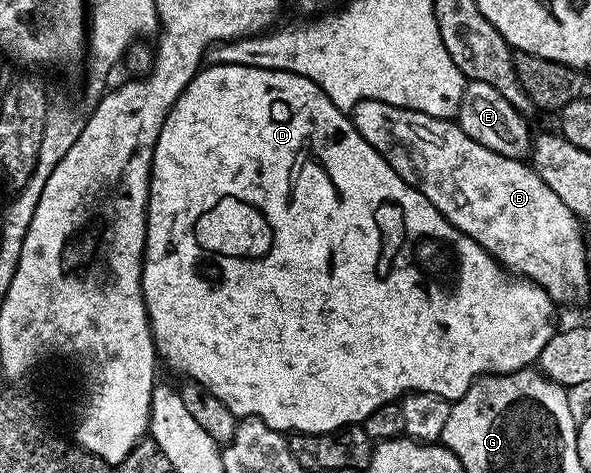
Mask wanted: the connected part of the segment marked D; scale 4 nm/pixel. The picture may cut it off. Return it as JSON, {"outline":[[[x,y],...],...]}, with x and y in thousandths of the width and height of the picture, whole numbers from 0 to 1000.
{"outline":[[[350,137],[350,140],[345,140],[345,142],[343,142],[343,144],[342,144],[342,146],[338,146],[338,150],[337,150],[337,152],[335,152],[335,154],[332,154],[332,159],[330,159],[330,161],[328,161],[328,163],[327,163],[327,171],[320,171],[320,180],[313,180],[313,188],[311,188],[311,190],[310,190],[310,195],[308,195],[308,197],[306,197],[306,205],[299,205],[299,214],[298,214],[298,216],[296,216],[296,220],[294,220],[294,222],[293,222],[293,230],[286,230],[286,247],[279,247],[279,264],[272,264],[272,290],[266,290],[266,307],[264,307],[264,309],[262,309],[262,321],[261,321],[261,323],[259,323],[259,340],[257,340],[257,342],[255,342],[255,397],[254,397],[254,400],[252,400],[252,416],[250,416],[250,419],[249,419],[249,507],[247,507],[247,510],[245,510],[245,526],[244,526],[244,529],[242,529],[242,634],[244,634],[244,636],[245,636],[245,645],[247,645],[247,647],[249,647],[249,672],[250,672],[250,674],[254,674],[254,679],[255,679],[255,708],[257,708],[257,712],[261,712],[261,715],[262,715],[262,738],[264,738],[264,744],[266,744],[266,751],[267,751],[267,757],[269,757],[269,759],[271,759],[271,761],[274,761],[274,765],[276,765],[276,759],[277,759],[277,763],[279,763],[279,765],[283,765],[283,767],[284,767],[284,772],[286,772],[286,774],[289,774],[289,776],[291,776],[291,780],[293,780],[293,782],[296,782],[296,784],[305,784],[305,789],[306,789],[306,791],[310,791],[310,793],[316,793],[316,795],[310,795],[310,797],[315,797],[315,799],[316,799],[316,801],[318,801],[318,803],[321,803],[321,808],[325,808],[325,810],[338,810],[338,812],[340,812],[340,816],[342,816],[342,818],[345,818],[345,820],[347,820],[347,822],[354,822],[354,831],[360,831],[360,839],[367,839],[367,841],[369,841],[369,844],[371,844],[371,846],[372,846],[372,848],[381,848],[381,856],[382,856],[382,858],[384,858],[384,860],[386,860],[386,863],[387,863],[387,867],[391,867],[391,869],[393,869],[393,871],[394,871],[394,875],[398,875],[398,877],[399,877],[399,882],[403,882],[403,884],[404,884],[404,886],[406,886],[406,888],[415,888],[415,886],[440,886],[440,888],[442,888],[442,892],[445,892],[445,894],[447,894],[447,896],[448,896],[448,899],[455,899],[455,901],[457,901],[457,903],[459,903],[459,905],[462,905],[462,907],[464,907],[464,911],[477,911],[477,913],[481,913],[481,915],[511,915],[511,913],[516,913],[516,911],[521,911],[521,913],[523,913],[523,915],[543,915],[543,913],[545,913],[545,911],[569,911],[569,909],[570,909],[570,907],[572,907],[572,905],[574,905],[574,903],[592,903],[592,901],[596,901],[596,899],[607,899],[607,896],[613,896],[613,892],[614,892],[614,886],[616,886],[616,884],[618,884],[618,882],[624,882],[624,873],[631,873],[631,865],[645,865],[645,856],[651,856],[651,854],[653,854],[653,852],[667,852],[667,850],[670,850],[670,848],[675,848],[675,846],[680,846],[680,841],[682,841],[682,837],[684,837],[684,835],[687,835],[687,833],[689,833],[689,829],[690,829],[690,827],[717,827],[717,829],[719,829],[719,831],[739,831],[739,833],[741,833],[741,835],[745,835],[745,837],[746,837],[746,839],[753,839],[753,841],[755,841],[755,844],[760,844],[760,846],[765,846],[765,848],[768,848],[768,846],[773,846],[773,844],[777,844],[777,841],[780,841],[780,839],[782,839],[782,837],[783,837],[783,835],[785,835],[785,831],[787,831],[787,829],[790,829],[790,827],[792,827],[792,822],[795,822],[795,820],[797,820],[797,814],[799,814],[799,810],[802,810],[802,808],[804,808],[804,803],[805,803],[805,801],[809,801],[809,799],[812,799],[812,795],[821,795],[821,793],[853,793],[853,791],[854,791],[854,789],[861,789],[861,786],[863,786],[863,784],[883,784],[883,782],[887,782],[887,780],[892,780],[892,778],[897,778],[897,776],[898,776],[898,774],[900,774],[900,770],[904,770],[904,767],[905,767],[905,765],[907,765],[907,761],[910,761],[910,757],[912,757],[912,748],[914,748],[914,746],[915,746],[915,738],[922,738],[922,729],[924,729],[924,727],[926,727],[926,725],[927,725],[927,721],[931,721],[931,719],[932,719],[932,712],[934,712],[934,708],[937,708],[937,706],[939,706],[939,702],[941,702],[941,698],[942,698],[942,685],[939,685],[939,655],[942,655],[942,649],[941,649],[941,643],[939,643],[939,641],[937,641],[937,638],[936,638],[936,634],[932,634],[932,632],[931,632],[931,628],[929,628],[929,626],[926,626],[926,622],[922,622],[922,619],[920,619],[920,615],[919,615],[919,613],[917,613],[917,611],[914,611],[914,607],[912,607],[912,605],[909,605],[909,600],[905,600],[905,598],[897,598],[897,596],[895,596],[895,592],[893,592],[893,590],[887,590],[887,588],[883,588],[883,586],[873,586],[873,584],[871,584],[871,581],[870,581],[870,579],[865,579],[865,577],[860,577],[860,575],[858,575],[858,573],[856,573],[856,571],[853,571],[853,567],[851,567],[851,564],[849,564],[849,562],[846,562],[846,558],[844,558],[844,556],[843,556],[843,554],[841,554],[841,550],[838,550],[838,545],[836,545],[836,543],[832,543],[832,539],[829,539],[829,535],[826,535],[826,531],[822,531],[822,529],[821,529],[821,526],[819,526],[819,522],[816,522],[816,520],[814,520],[814,518],[807,518],[807,510],[800,510],[800,507],[799,507],[799,505],[795,505],[795,501],[792,501],[792,497],[788,497],[788,495],[787,495],[787,493],[780,493],[780,484],[773,484],[773,482],[772,482],[772,480],[770,480],[770,478],[768,478],[768,476],[765,476],[765,474],[763,474],[763,471],[761,471],[761,467],[760,467],[760,465],[756,465],[756,463],[755,463],[755,461],[753,461],[753,457],[750,457],[750,452],[746,452],[746,450],[745,450],[745,448],[743,448],[743,444],[739,444],[739,440],[738,440],[738,438],[736,438],[736,436],[734,436],[734,433],[731,433],[731,429],[728,429],[728,425],[724,425],[724,421],[721,421],[721,419],[719,419],[719,414],[716,414],[716,410],[714,410],[714,408],[711,408],[711,406],[709,406],[709,404],[707,404],[707,400],[706,400],[706,397],[702,397],[702,395],[694,395],[694,393],[692,393],[692,391],[690,391],[690,389],[689,389],[689,385],[685,385],[685,381],[682,381],[682,378],[680,378],[680,374],[679,374],[679,372],[677,372],[677,370],[675,370],[675,368],[673,368],[673,366],[670,366],[670,362],[667,362],[667,357],[665,357],[665,355],[663,355],[663,353],[662,353],[662,351],[660,351],[660,349],[658,349],[658,347],[655,347],[655,342],[653,342],[653,340],[651,340],[651,332],[645,332],[645,323],[638,323],[638,315],[631,315],[631,307],[624,307],[624,298],[618,298],[618,290],[611,290],[611,281],[609,281],[609,279],[607,279],[607,277],[606,277],[606,275],[604,275],[604,273],[602,273],[602,271],[601,271],[601,254],[599,254],[599,249],[596,249],[596,245],[594,245],[594,243],[592,243],[592,241],[589,241],[589,237],[585,237],[585,235],[579,235],[579,233],[577,233],[577,230],[570,230],[570,222],[563,222],[563,214],[557,214],[557,205],[555,205],[555,203],[553,203],[553,201],[552,201],[552,199],[550,199],[550,197],[548,197],[548,195],[547,195],[547,192],[545,192],[545,190],[543,190],[543,188],[541,188],[541,184],[540,184],[540,182],[538,182],[538,180],[536,180],[536,178],[535,178],[535,175],[531,175],[531,173],[530,173],[530,171],[523,171],[523,163],[516,163],[516,161],[514,161],[514,159],[504,159],[504,156],[503,156],[503,154],[496,154],[496,152],[494,152],[494,150],[464,150],[464,148],[462,148],[462,146],[435,146],[435,144],[433,144],[433,142],[423,142],[423,140],[421,140],[421,137]]]}

